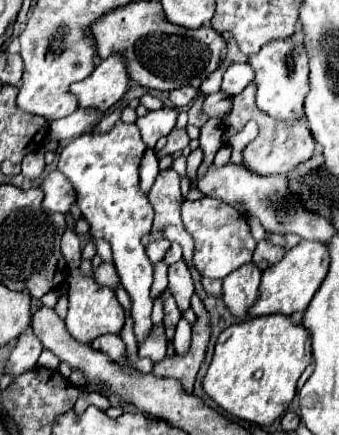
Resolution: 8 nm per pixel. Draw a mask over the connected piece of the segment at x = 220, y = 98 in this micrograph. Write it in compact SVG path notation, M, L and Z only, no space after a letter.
M216 92L216 94L206 96L206 100L204 100L204 112L210 118L224 119L230 114L232 98L224 94L223 92Z

